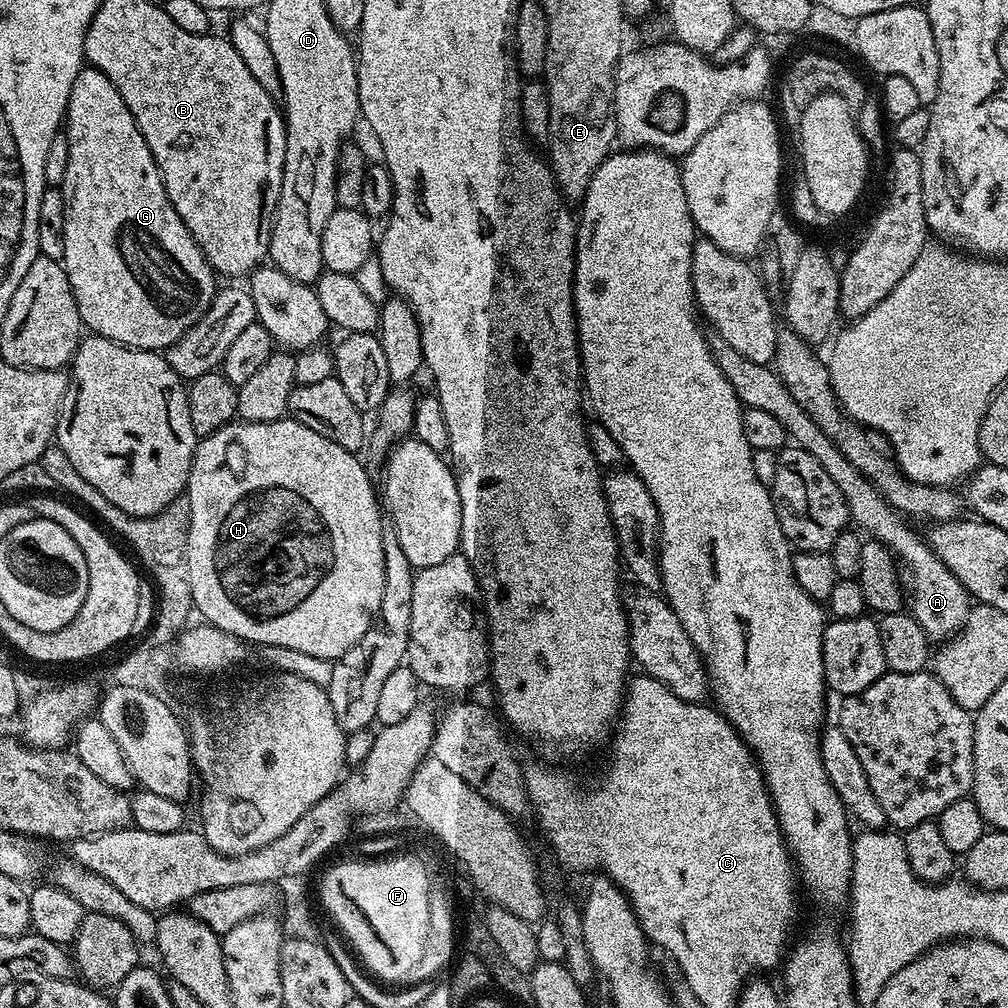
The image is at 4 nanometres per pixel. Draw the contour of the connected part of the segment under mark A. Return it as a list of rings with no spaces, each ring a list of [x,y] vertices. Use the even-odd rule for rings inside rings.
[[[715,334],[708,336],[708,349],[714,354],[714,362],[718,362],[718,368],[722,370],[722,374],[726,374],[726,382],[734,386],[734,394],[738,394],[741,405],[744,408],[767,410],[768,413],[774,414],[774,418],[782,422],[787,439],[795,447],[806,450],[806,454],[814,454],[814,458],[818,458],[818,463],[822,465],[822,470],[830,474],[834,486],[842,490],[842,498],[846,498],[849,521],[853,525],[857,524],[855,527],[861,533],[869,532],[867,535],[871,539],[884,544],[896,557],[906,577],[910,604],[912,600],[910,615],[922,626],[929,641],[951,640],[968,620],[970,597],[968,591],[962,586],[962,582],[958,582],[958,578],[954,578],[954,574],[950,574],[946,565],[936,557],[927,539],[921,533],[919,536],[911,528],[913,525],[895,508],[892,508],[890,502],[886,502],[884,495],[860,473],[858,466],[853,466],[846,458],[846,454],[842,454],[842,450],[834,446],[834,442],[820,429],[818,422],[814,422],[814,418],[810,418],[810,414],[806,414],[806,410],[802,410],[802,406],[794,402],[792,391],[780,381],[780,377],[769,365],[750,362],[750,358],[738,354],[738,350],[734,350],[734,346],[726,342],[726,338]]]

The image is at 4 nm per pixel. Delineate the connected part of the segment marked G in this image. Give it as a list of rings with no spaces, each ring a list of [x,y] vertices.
[[[85,66],[80,69],[78,78],[74,78],[74,90],[70,90],[66,113],[66,135],[69,162],[66,163],[65,180],[62,185],[64,205],[66,206],[66,230],[64,231],[66,250],[62,263],[76,299],[81,325],[89,333],[105,336],[116,344],[126,345],[127,348],[141,348],[147,352],[160,352],[168,349],[172,344],[176,344],[206,314],[218,289],[217,273],[213,272],[210,262],[202,254],[198,242],[194,242],[190,230],[186,230],[182,218],[178,218],[178,214],[164,189],[158,166],[150,154],[150,146],[146,146],[136,125],[136,120],[130,114],[126,102],[122,102],[122,94],[118,90],[118,86],[114,86],[114,82],[110,82],[110,78],[106,78],[106,74],[102,74],[102,70]]]

